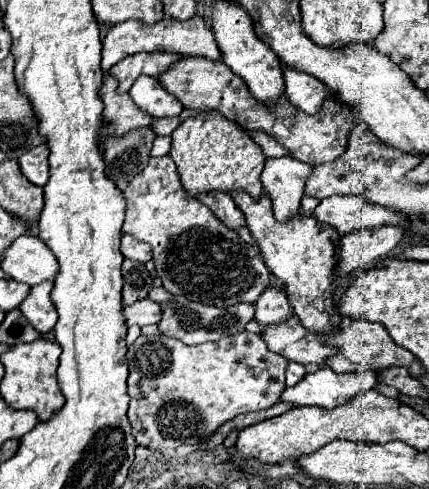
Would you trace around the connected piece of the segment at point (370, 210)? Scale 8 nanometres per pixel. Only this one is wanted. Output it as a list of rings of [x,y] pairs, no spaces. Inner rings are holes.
[[[329,196],[317,204],[313,216],[319,222],[331,224],[339,234],[353,232],[355,228],[375,228],[377,224],[385,224],[385,220],[397,220],[397,224],[411,228],[411,224],[391,208],[373,204],[365,200],[365,196]]]

